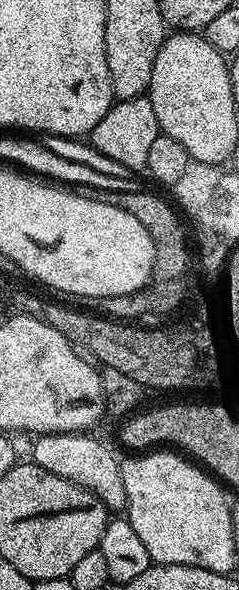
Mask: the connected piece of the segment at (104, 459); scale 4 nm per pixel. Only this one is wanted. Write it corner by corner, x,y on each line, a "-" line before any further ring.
81,432
78,434
44,434
39,435
33,442
31,461
36,466
46,469
46,472
54,472
54,476
62,476
62,480
70,480
82,488
86,488
102,505
109,511
120,512
126,507
126,488
122,488
122,476
120,475
120,462
115,458
102,443
96,438
91,438
91,433

